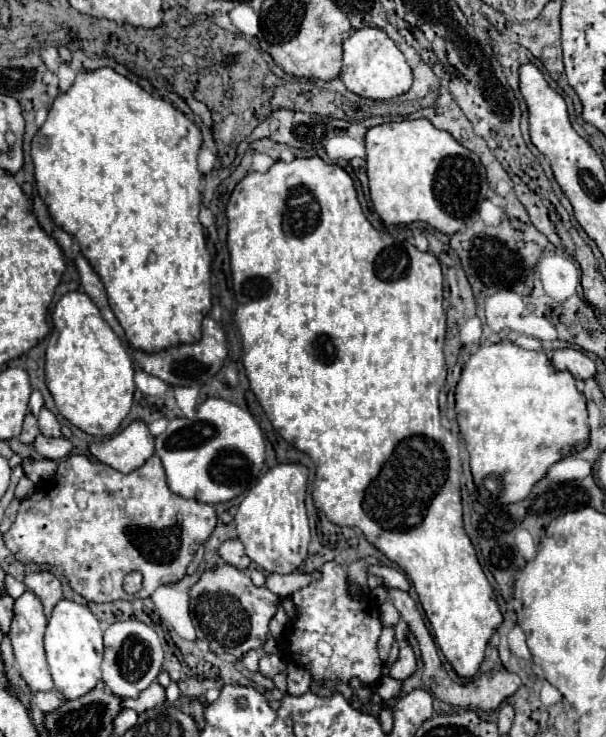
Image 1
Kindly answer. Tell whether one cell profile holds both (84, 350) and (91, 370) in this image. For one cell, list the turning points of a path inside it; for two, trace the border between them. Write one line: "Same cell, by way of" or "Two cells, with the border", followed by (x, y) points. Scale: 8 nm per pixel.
Same cell, by way of (91, 359)

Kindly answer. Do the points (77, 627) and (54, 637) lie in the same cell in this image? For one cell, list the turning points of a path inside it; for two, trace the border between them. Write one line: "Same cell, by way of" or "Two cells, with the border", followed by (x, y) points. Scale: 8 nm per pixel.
Same cell, by way of (69, 641)

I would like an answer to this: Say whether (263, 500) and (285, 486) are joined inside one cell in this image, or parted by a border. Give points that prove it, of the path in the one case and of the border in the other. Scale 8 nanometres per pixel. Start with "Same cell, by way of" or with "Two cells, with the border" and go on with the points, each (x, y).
Same cell, by way of (272, 480)

